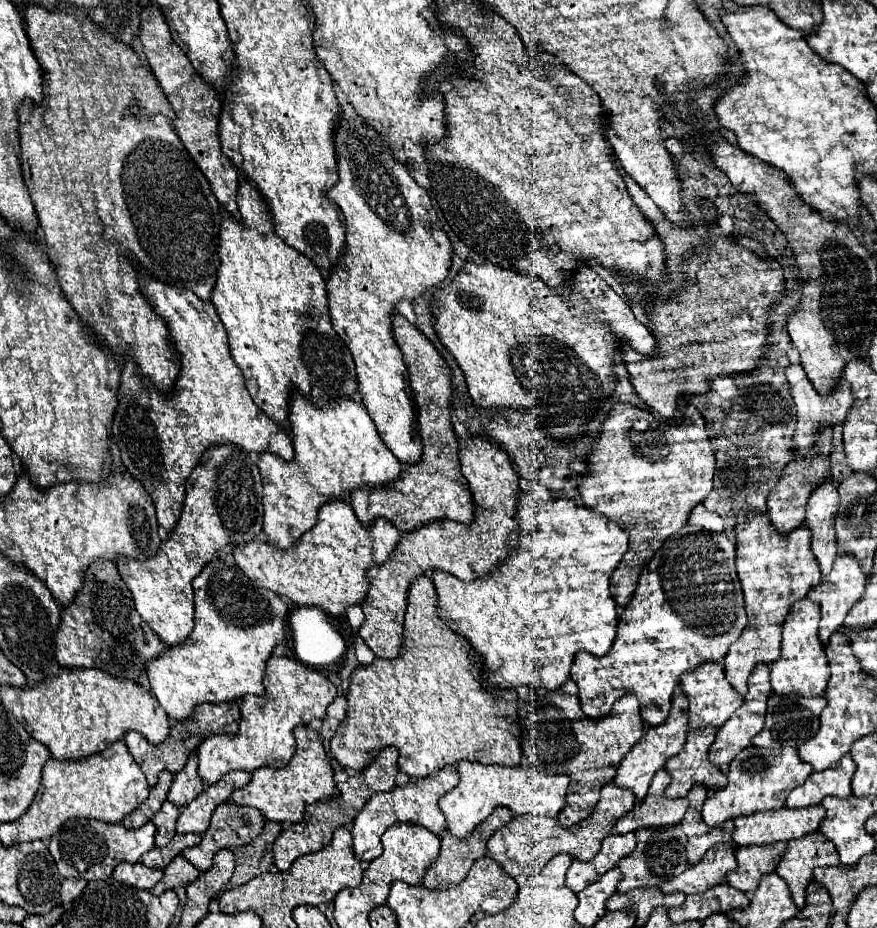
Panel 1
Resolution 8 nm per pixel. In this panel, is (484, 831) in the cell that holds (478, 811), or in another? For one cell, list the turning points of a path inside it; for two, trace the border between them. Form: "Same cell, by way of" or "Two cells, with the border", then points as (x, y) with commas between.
Two cells, with the border (447, 830), (454, 837), (464, 840), (471, 837), (476, 827), (483, 823), (494, 812), (494, 809), (498, 807), (507, 807), (515, 816)

